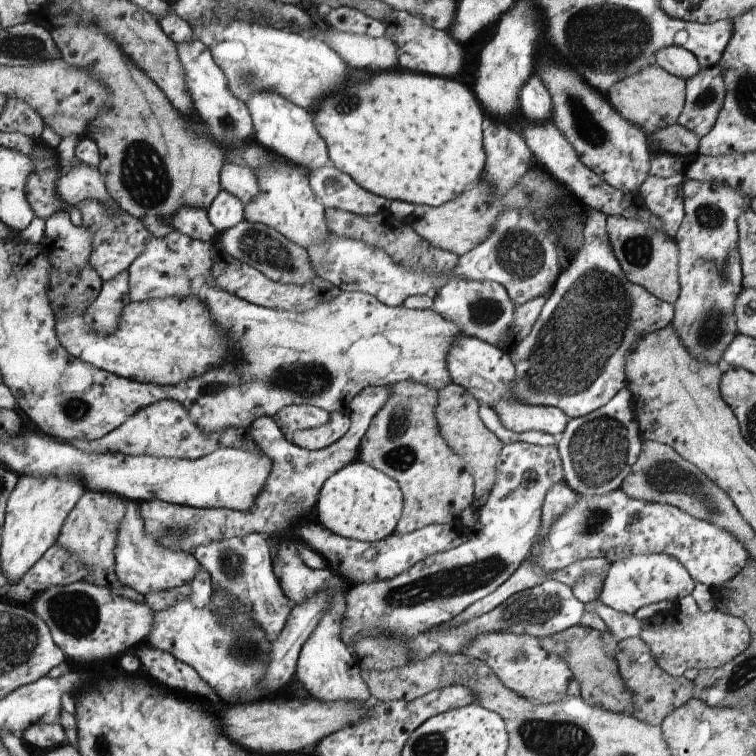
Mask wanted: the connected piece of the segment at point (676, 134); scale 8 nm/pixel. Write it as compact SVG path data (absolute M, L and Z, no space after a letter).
M681 124L664 126L650 136L654 151L670 153L673 156L697 154L699 138Z

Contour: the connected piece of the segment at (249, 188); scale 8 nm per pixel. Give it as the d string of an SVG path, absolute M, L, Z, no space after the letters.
M225 163L220 172L221 188L237 195L245 204L256 198L260 186L255 172L247 166Z

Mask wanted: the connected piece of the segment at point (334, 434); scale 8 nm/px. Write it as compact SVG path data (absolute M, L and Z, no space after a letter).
M332 411L329 421L322 426L294 431L288 438L299 447L317 451L340 440L350 428L347 411Z

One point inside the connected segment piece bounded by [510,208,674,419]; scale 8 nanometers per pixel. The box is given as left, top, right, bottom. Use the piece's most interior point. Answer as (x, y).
(574, 358)

